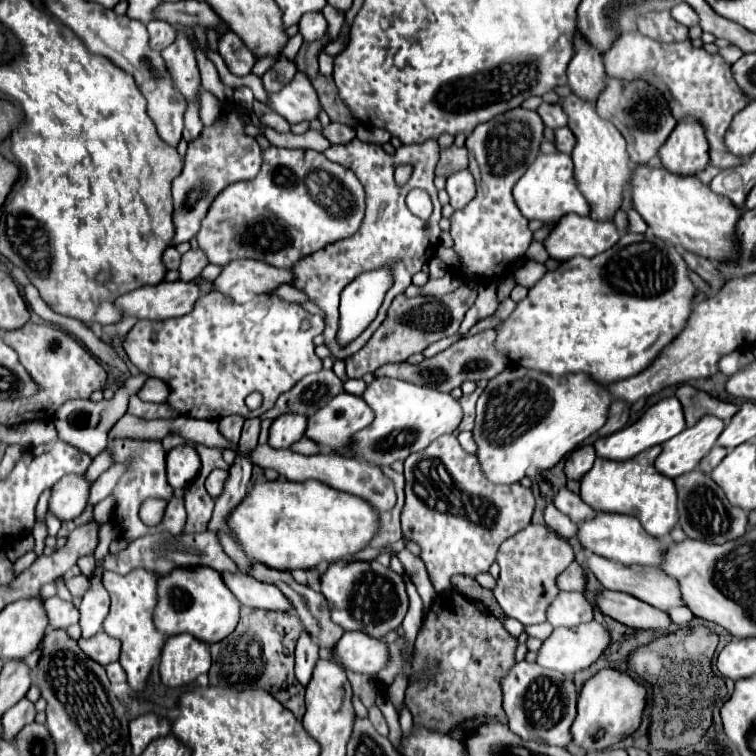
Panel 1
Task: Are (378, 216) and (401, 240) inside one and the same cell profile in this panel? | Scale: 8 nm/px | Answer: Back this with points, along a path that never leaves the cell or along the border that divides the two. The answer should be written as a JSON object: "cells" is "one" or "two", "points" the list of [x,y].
{"cells":"one","points":[[389,232]]}

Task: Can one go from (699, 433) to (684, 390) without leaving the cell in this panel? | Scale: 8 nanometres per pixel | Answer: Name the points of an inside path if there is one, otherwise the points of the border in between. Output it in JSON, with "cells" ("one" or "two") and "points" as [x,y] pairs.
{"cells":"two","points":[[686,427],[693,427],[695,423],[698,423],[701,420],[701,417],[706,416],[719,417],[719,419],[721,421],[724,421],[726,424]]}

